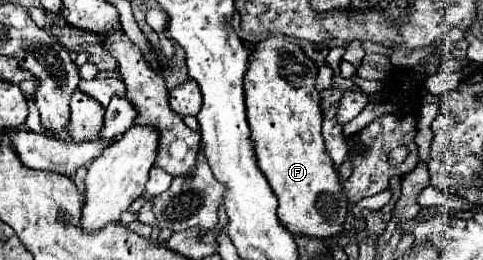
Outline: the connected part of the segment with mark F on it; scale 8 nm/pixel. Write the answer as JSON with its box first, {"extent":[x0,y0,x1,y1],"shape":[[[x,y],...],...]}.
{"extent":[245,33,347,237],"shape":[[[273,33],[265,41],[255,45],[253,59],[247,65],[245,73],[245,107],[247,121],[251,127],[251,143],[255,151],[257,165],[261,173],[267,177],[273,193],[279,199],[277,217],[291,233],[303,233],[311,237],[333,237],[347,229],[347,197],[343,197],[343,189],[339,183],[339,175],[335,173],[335,165],[325,151],[321,137],[323,113],[319,105],[319,91],[315,89],[317,65],[309,63],[299,45],[289,43],[289,37],[283,33]]]}

